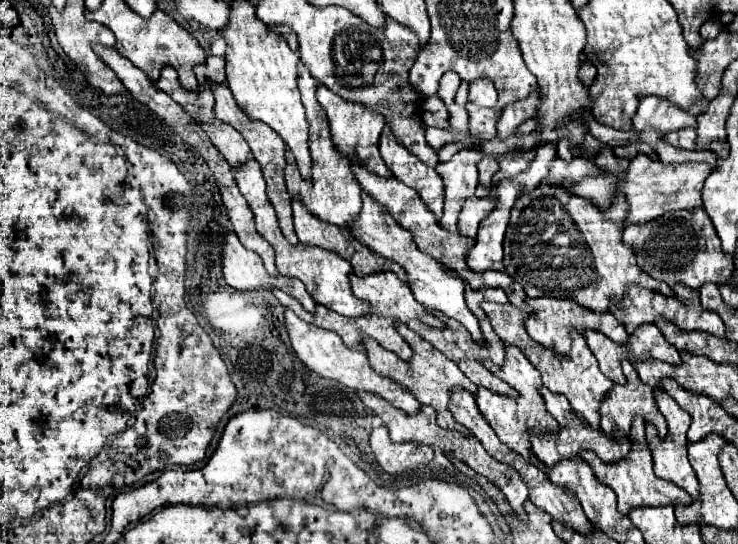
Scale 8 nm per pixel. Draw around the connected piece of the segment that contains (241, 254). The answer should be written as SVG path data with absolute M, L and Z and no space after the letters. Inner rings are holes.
M230 231L224 245L224 279L230 287L240 291L254 291L254 289L282 289L290 297L298 299L306 311L316 313L316 301L308 295L302 281L292 277L272 277L266 273L262 259L244 249L238 237Z

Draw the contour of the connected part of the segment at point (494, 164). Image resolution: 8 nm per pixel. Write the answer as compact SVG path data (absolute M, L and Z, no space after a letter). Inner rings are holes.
M484 155L484 159L478 163L478 171L480 171L480 187L486 189L486 195L488 195L488 189L492 185L492 177L500 171L498 159L494 155Z

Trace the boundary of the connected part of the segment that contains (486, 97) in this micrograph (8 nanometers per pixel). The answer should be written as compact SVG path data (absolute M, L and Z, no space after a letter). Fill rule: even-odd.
M478 79L476 83L469 85L468 100L484 107L496 107L498 95L492 83L488 83L488 79Z

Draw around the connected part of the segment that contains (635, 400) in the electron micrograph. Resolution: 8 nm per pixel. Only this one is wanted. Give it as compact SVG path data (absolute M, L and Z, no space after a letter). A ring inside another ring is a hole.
M624 361L622 369L624 369L624 375L626 375L628 383L626 385L614 385L612 391L610 391L610 395L608 395L608 399L604 399L604 403L602 403L602 421L600 421L602 431L608 437L614 437L614 439L630 437L630 427L632 427L634 419L642 417L646 423L652 423L658 429L658 437L664 439L668 435L668 427L666 427L664 415L656 407L656 399L652 395L652 389L640 381L640 377L638 377L638 373L636 373L636 369L634 369L632 363Z

